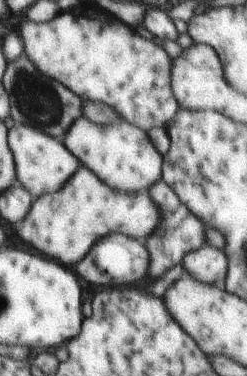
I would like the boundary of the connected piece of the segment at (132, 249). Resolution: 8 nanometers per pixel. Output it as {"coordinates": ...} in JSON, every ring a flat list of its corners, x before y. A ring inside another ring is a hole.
{"coordinates":[[110,235,98,241,94,249,76,265,76,273,82,275,84,281,88,283,98,283,98,285,122,285,122,283,138,282,144,279,148,269,148,251,144,245,136,239,130,239,126,235],[114,281,114,283,112,283]]}

